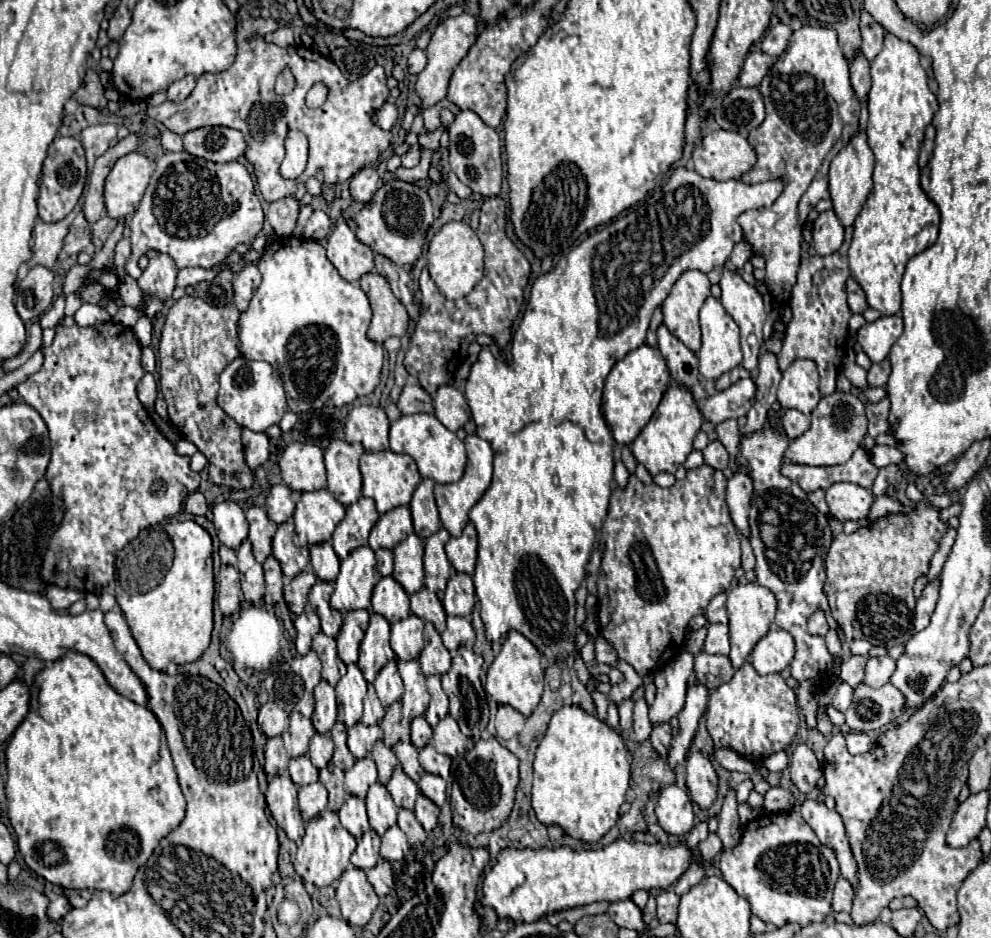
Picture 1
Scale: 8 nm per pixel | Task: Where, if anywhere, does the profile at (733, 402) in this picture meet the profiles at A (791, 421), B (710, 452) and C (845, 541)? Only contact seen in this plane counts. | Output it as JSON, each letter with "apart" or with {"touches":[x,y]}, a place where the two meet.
{"A":"apart","B":"apart","C":"apart"}

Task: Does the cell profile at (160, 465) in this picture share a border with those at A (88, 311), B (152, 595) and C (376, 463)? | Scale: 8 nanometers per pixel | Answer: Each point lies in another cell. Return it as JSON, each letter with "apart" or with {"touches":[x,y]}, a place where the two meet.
{"A":{"touches":[90,326]},"B":{"touches":[131,540]},"C":"apart"}

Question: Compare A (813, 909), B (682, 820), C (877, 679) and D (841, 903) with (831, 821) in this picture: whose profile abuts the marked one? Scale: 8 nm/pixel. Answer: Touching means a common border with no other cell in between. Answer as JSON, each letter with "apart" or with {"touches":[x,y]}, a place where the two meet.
{"A":{"touches":[819,839]},"B":"apart","C":"apart","D":{"touches":[848,880]}}

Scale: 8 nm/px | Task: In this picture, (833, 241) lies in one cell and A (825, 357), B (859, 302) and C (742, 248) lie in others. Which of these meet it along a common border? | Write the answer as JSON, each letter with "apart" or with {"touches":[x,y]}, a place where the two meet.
{"A":{"touches":[834,251]},"B":"apart","C":"apart"}

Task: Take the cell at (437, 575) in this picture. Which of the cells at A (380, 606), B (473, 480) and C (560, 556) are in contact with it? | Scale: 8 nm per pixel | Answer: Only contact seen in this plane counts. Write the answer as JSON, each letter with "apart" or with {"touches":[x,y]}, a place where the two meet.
{"A":"apart","B":{"touches":[447,530]},"C":"apart"}

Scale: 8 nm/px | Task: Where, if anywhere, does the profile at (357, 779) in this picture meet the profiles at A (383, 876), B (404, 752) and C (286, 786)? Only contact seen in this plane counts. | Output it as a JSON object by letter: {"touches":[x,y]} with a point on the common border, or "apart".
{"A":"apart","B":"apart","C":"apart"}

